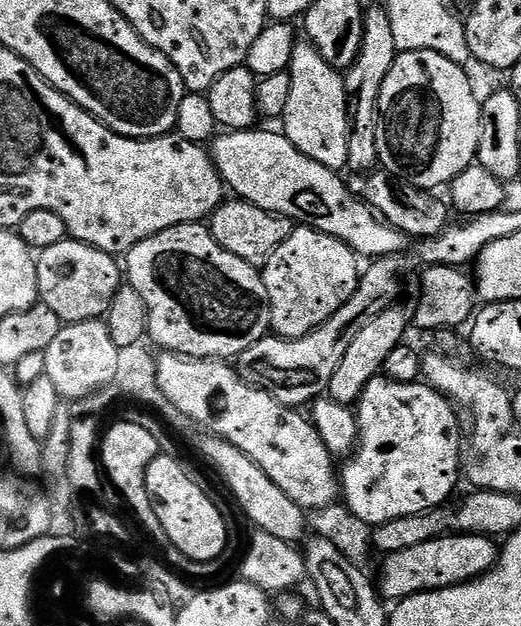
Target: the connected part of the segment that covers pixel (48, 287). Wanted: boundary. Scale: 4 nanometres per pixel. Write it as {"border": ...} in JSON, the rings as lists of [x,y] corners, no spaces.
{"border":[[[70,238],[42,249],[37,256],[39,299],[64,325],[106,317],[121,286],[121,264],[116,257]]]}

